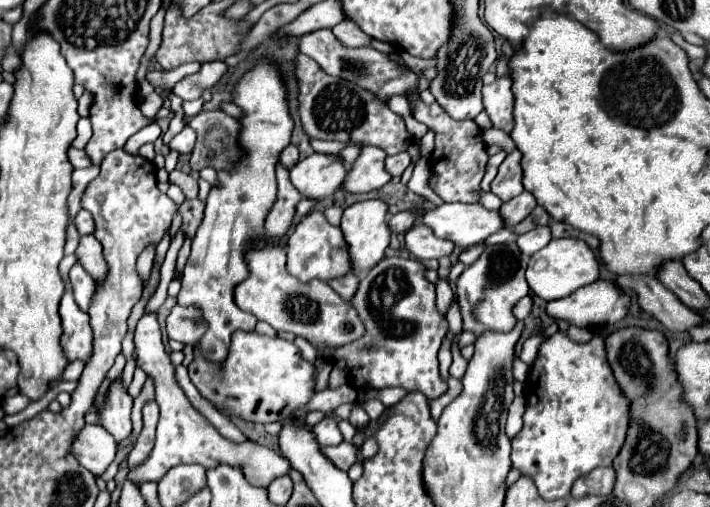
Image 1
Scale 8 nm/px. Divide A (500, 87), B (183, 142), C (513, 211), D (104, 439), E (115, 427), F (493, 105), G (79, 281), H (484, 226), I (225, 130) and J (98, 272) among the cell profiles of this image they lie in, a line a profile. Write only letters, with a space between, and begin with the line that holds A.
A F
B
C
D
E
G
H
I
J

